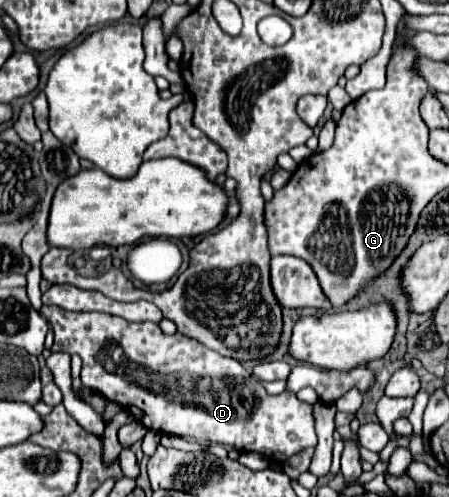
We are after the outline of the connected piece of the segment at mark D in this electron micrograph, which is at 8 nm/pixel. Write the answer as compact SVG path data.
M44 305L40 311L52 325L54 329L54 345L62 345L60 349L66 353L78 353L82 357L82 385L94 391L100 391L108 401L114 401L118 405L122 405L128 413L134 415L136 421L140 421L146 429L150 431L160 431L160 433L168 433L168 435L178 435L178 437L192 437L192 439L204 439L208 443L220 443L220 445L228 445L228 447L236 447L238 451L256 451L264 457L268 457L272 463L286 463L292 455L300 453L304 447L316 447L316 431L314 431L314 413L312 413L312 405L306 401L300 401L296 397L296 393L292 391L284 391L280 395L268 395L264 385L250 375L250 371L236 359L228 359L208 347L204 347L200 341L192 339L192 337L184 337L180 333L174 335L164 335L164 331L160 331L160 327L156 323L128 323L120 317L108 315L108 313L74 313L74 311L66 311L60 309L56 305Z

